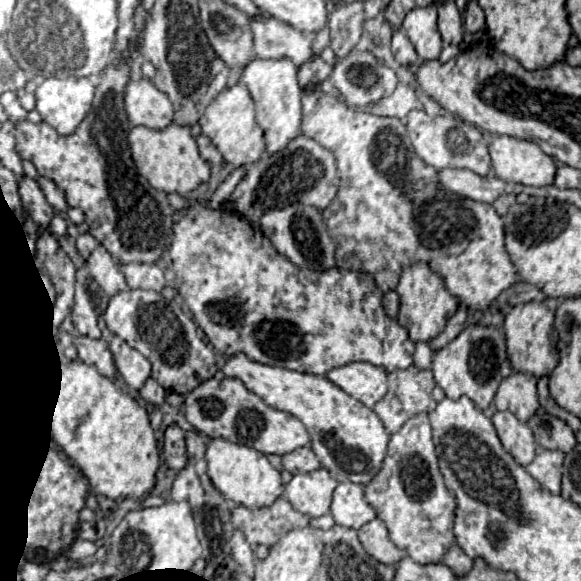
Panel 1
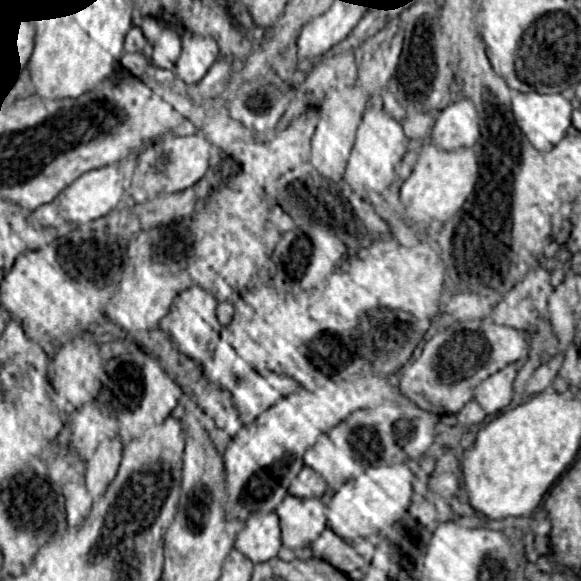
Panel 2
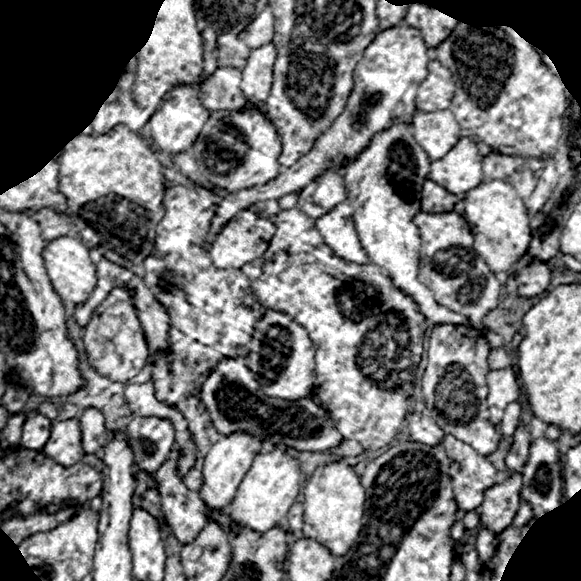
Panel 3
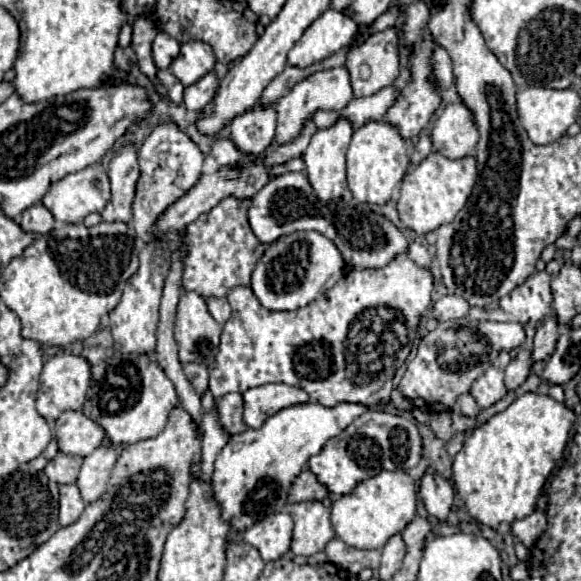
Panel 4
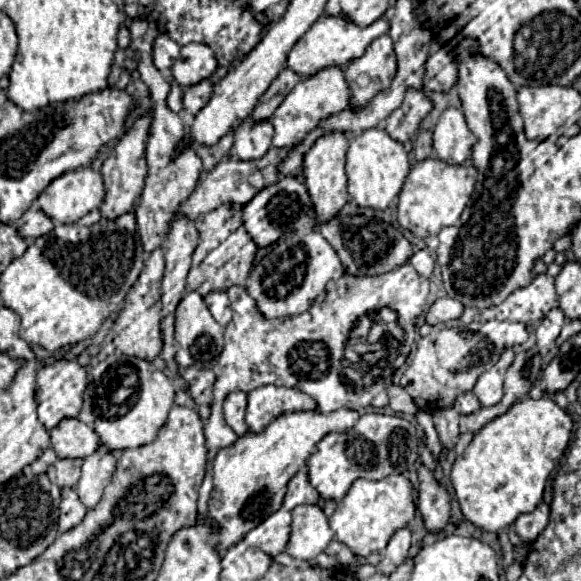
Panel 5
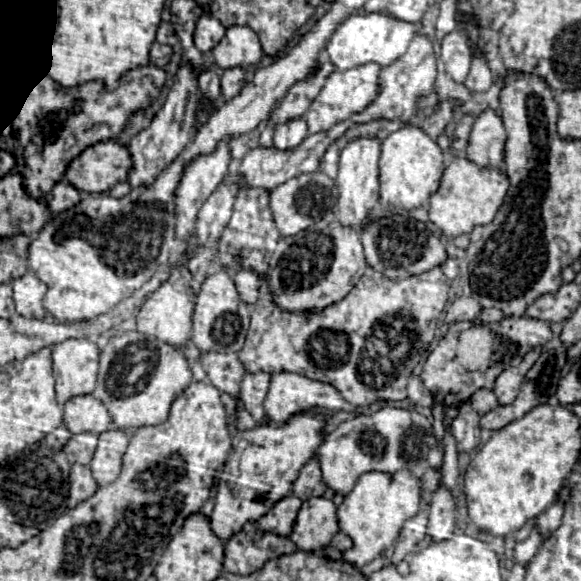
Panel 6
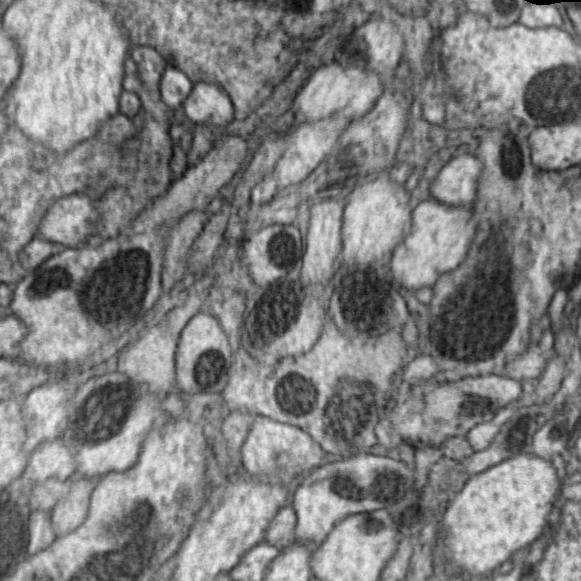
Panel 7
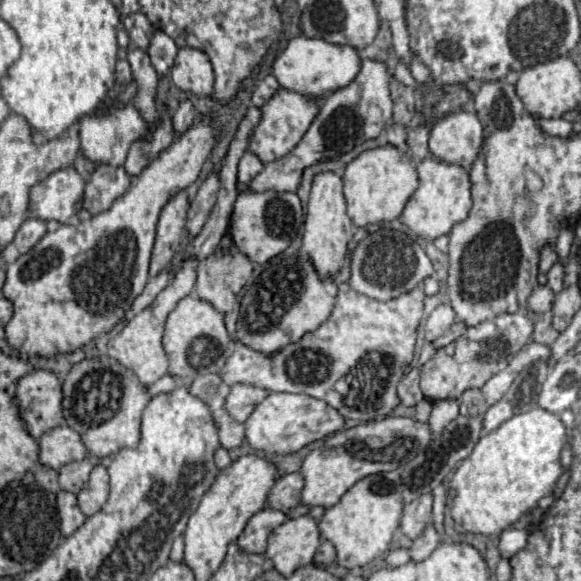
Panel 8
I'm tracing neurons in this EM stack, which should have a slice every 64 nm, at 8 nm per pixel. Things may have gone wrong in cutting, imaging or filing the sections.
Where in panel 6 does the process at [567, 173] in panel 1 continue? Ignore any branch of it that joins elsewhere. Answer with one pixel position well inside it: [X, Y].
[64, 195]

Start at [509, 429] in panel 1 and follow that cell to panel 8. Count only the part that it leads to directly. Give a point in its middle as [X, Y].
[92, 499]

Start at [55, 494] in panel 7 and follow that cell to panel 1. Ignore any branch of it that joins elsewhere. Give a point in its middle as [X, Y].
[550, 434]

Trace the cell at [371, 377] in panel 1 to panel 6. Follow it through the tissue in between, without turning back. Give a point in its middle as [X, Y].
[291, 394]

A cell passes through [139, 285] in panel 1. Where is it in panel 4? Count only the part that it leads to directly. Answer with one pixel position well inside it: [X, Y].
[450, 307]

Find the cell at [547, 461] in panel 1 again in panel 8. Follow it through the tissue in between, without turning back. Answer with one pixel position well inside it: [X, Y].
[71, 517]

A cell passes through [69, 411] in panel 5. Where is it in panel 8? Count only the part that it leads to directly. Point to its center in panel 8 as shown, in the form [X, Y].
[38, 398]

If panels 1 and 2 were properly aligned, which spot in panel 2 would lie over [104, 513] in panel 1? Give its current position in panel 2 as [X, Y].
[526, 529]

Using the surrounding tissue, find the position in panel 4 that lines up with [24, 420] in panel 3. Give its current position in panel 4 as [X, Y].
[147, 49]

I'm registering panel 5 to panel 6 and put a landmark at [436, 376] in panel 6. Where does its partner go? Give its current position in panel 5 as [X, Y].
[417, 380]

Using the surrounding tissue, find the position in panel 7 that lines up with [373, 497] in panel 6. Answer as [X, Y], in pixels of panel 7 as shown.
[351, 538]

